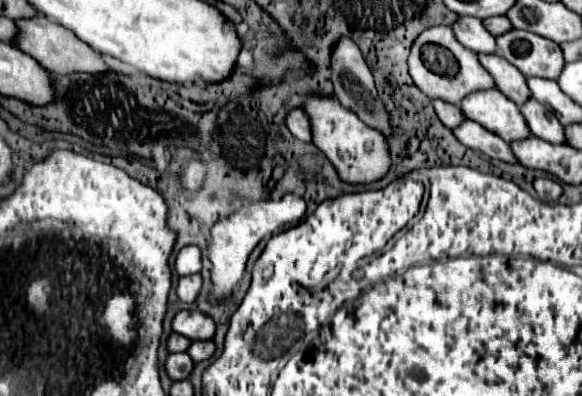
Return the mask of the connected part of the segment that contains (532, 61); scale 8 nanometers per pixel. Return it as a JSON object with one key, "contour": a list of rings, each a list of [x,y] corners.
{"contour":[[[512,29],[498,35],[496,45],[496,53],[512,63],[524,77],[558,79],[564,67],[560,45],[530,31]]]}

